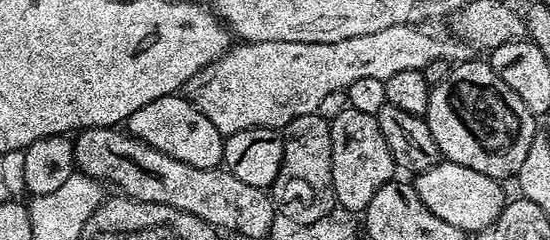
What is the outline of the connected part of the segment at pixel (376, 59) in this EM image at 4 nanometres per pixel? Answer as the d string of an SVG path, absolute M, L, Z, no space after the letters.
M414 24L380 28L368 36L352 36L348 40L335 42L289 42L288 40L268 40L234 44L226 53L221 54L215 62L209 62L203 70L196 72L186 81L184 97L216 126L223 136L244 132L248 128L268 128L281 131L296 116L308 116L317 111L320 100L331 92L340 92L356 80L371 79L385 82L396 76L396 72L423 70L432 60L441 58L448 63L468 62L475 57L476 47L464 42L457 36L437 38L429 34L426 28Z

